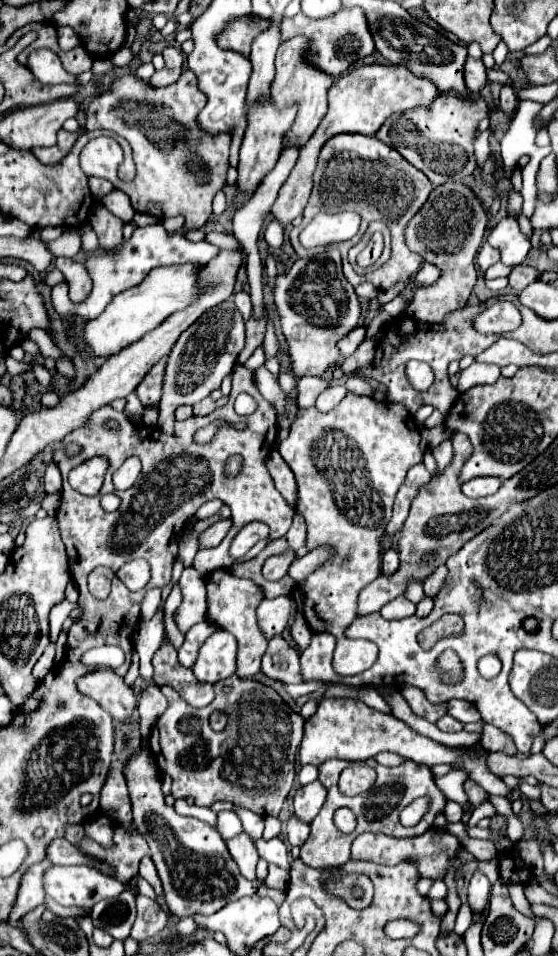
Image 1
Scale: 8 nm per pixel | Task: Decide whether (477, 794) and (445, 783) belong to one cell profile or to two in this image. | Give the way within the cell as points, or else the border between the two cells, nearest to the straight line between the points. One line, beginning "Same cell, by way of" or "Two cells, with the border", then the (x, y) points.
Two cells, with the border (469, 778), (466, 779), (463, 787), (472, 808)

